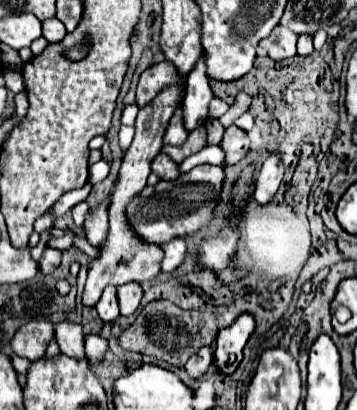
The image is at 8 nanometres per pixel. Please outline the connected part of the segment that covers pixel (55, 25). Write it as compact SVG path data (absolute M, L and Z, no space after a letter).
M51 18L51 20L43 22L43 36L49 42L59 42L65 34L67 34L67 30L65 30L65 26L63 26L63 22L59 18Z

